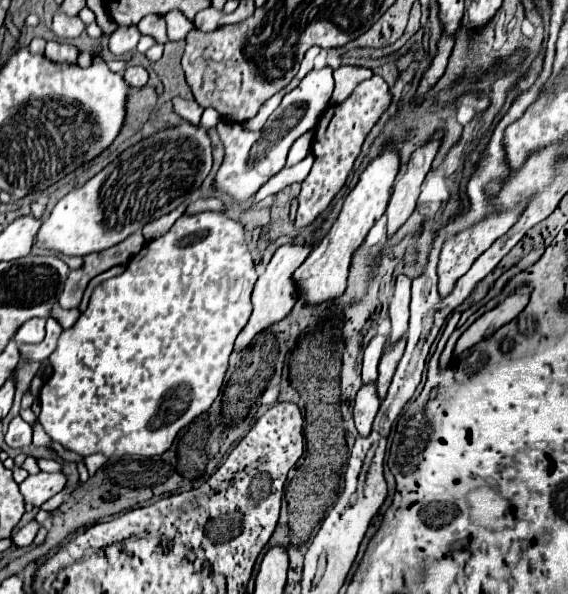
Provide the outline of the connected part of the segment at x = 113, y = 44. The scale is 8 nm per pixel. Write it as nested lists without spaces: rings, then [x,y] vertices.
[[[123,26],[109,36],[109,50],[113,54],[125,54],[129,50],[135,50],[139,38],[141,38],[141,34],[139,34],[137,26],[129,26],[129,28]]]

